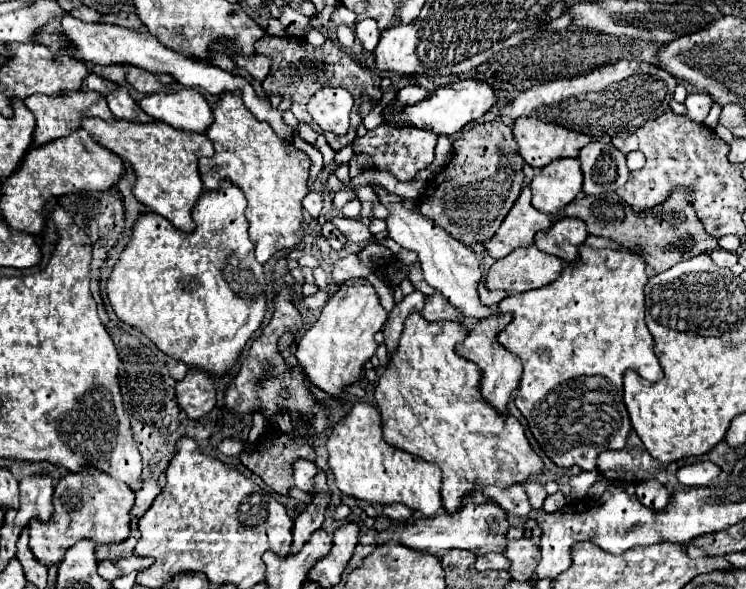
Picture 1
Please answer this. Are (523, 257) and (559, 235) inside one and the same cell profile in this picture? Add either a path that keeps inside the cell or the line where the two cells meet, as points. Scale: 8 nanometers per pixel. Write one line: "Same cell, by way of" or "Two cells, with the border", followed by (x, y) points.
Two cells, with the border (533, 245), (536, 245), (542, 252), (558, 256), (558, 258), (567, 263)

